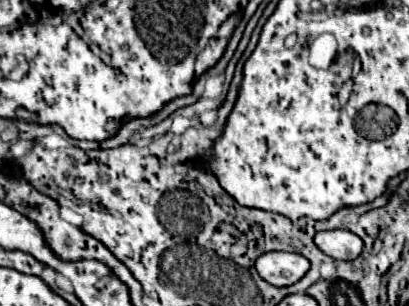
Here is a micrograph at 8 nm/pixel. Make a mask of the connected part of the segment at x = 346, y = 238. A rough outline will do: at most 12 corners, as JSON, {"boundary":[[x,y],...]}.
{"boundary":[[344,229],[320,231],[314,243],[334,259],[356,259],[362,239]]}

